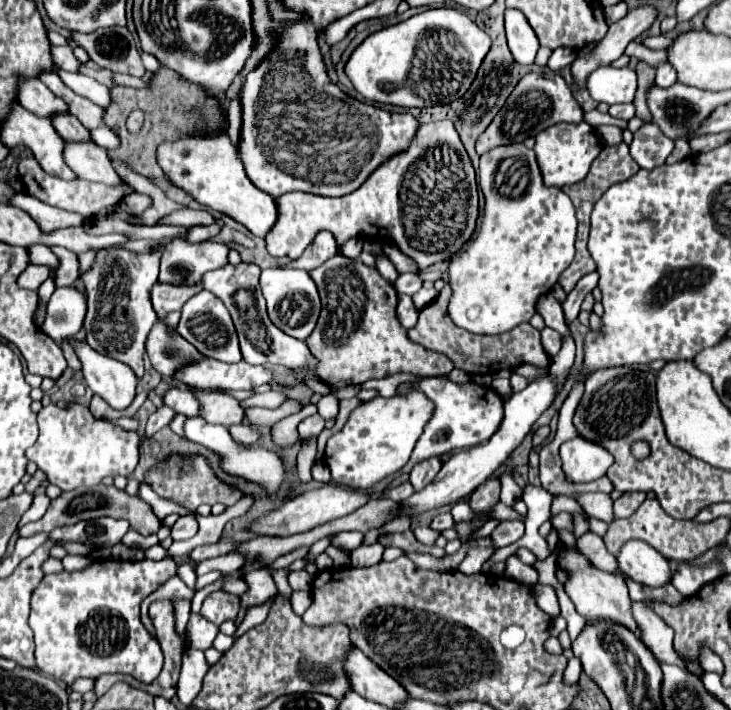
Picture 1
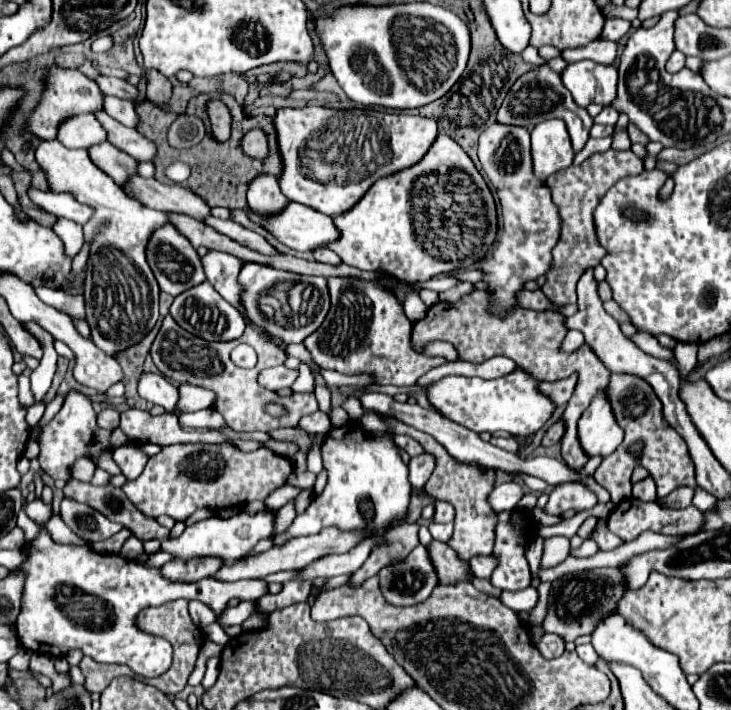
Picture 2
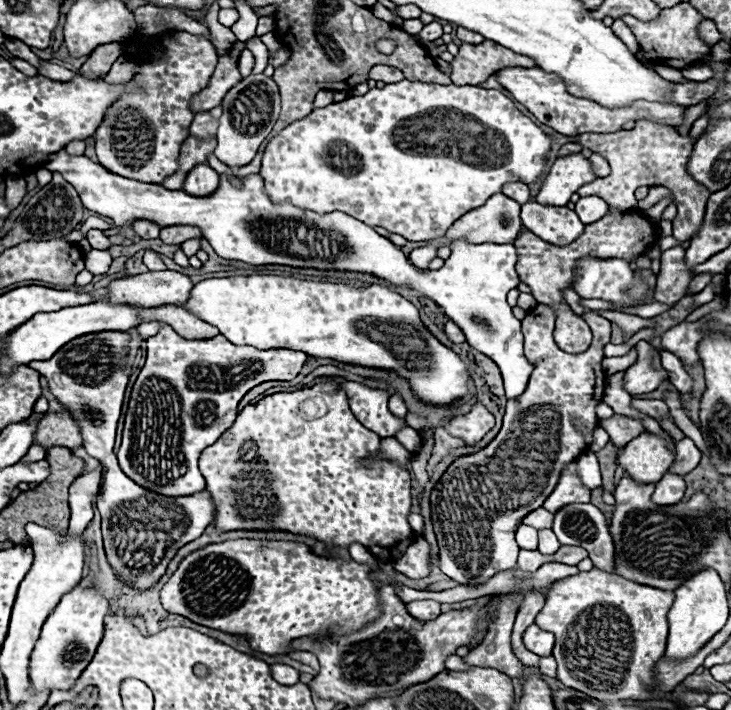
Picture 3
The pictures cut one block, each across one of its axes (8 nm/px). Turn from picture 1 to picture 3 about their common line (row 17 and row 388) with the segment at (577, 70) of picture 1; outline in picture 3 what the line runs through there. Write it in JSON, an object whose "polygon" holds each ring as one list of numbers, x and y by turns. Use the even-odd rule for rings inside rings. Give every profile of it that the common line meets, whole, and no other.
{"polygon":[[640,340,638,342,638,362,630,366,624,376,624,388,632,396,656,390,668,378,664,368,654,368,652,356,654,356,654,346,650,342]]}

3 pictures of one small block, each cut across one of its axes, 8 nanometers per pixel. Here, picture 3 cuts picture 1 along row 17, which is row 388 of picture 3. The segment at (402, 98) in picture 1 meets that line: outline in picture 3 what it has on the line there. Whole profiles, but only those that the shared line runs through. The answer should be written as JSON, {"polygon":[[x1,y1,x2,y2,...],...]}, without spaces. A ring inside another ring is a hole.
{"polygon":[[276,275,230,276,230,278,208,278,198,282,188,300,180,304,194,316,216,326,220,334,226,334,234,344,246,344,260,350,290,348,306,352,314,358,332,358,346,364,360,364,372,368,396,370,400,376,410,380,414,396,428,404,452,404,454,400,468,394,470,374,464,362,444,344,440,344,420,322,418,310,412,302,396,294,386,286,352,288,334,282,308,282,296,278]]}

